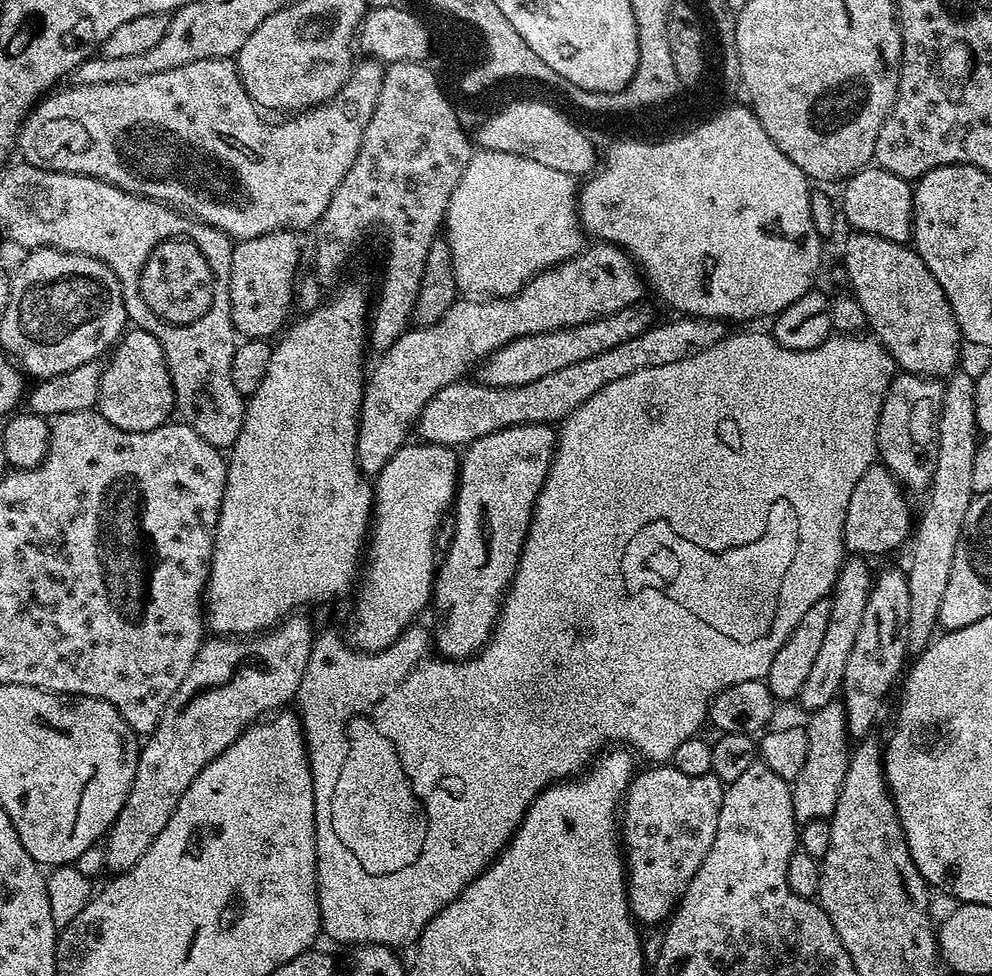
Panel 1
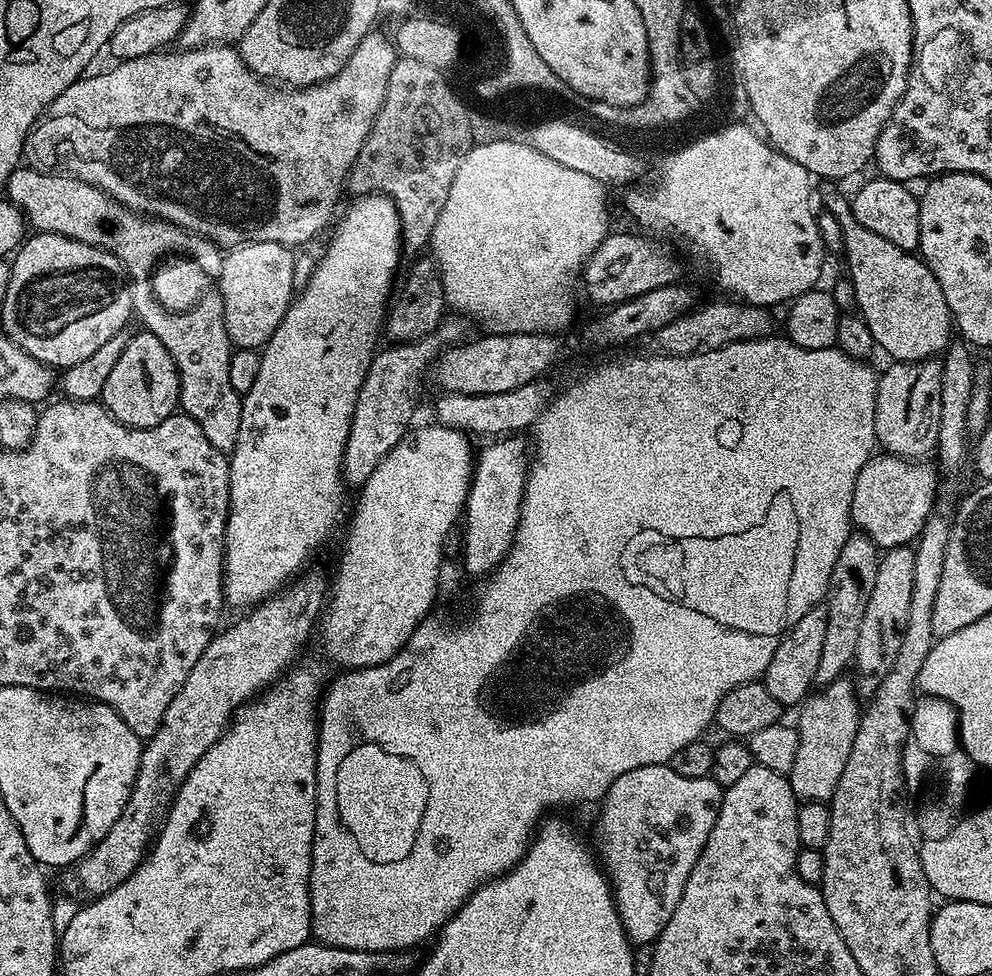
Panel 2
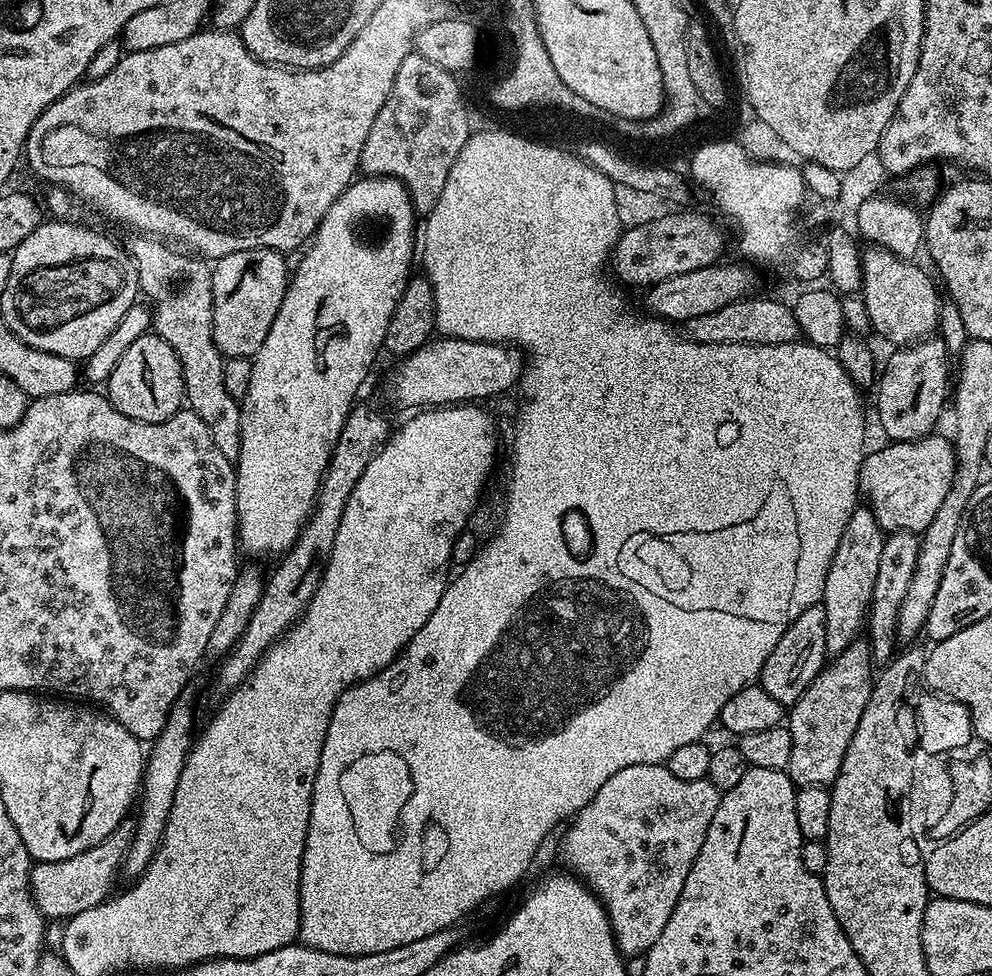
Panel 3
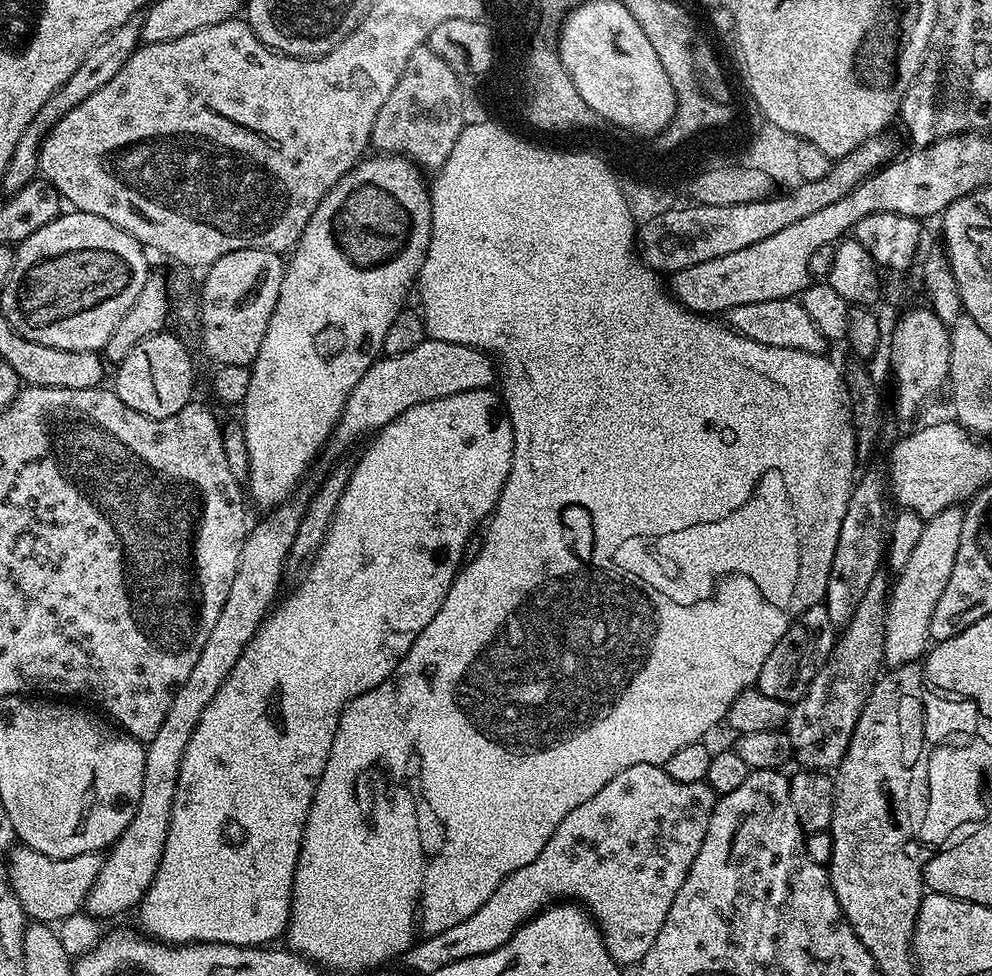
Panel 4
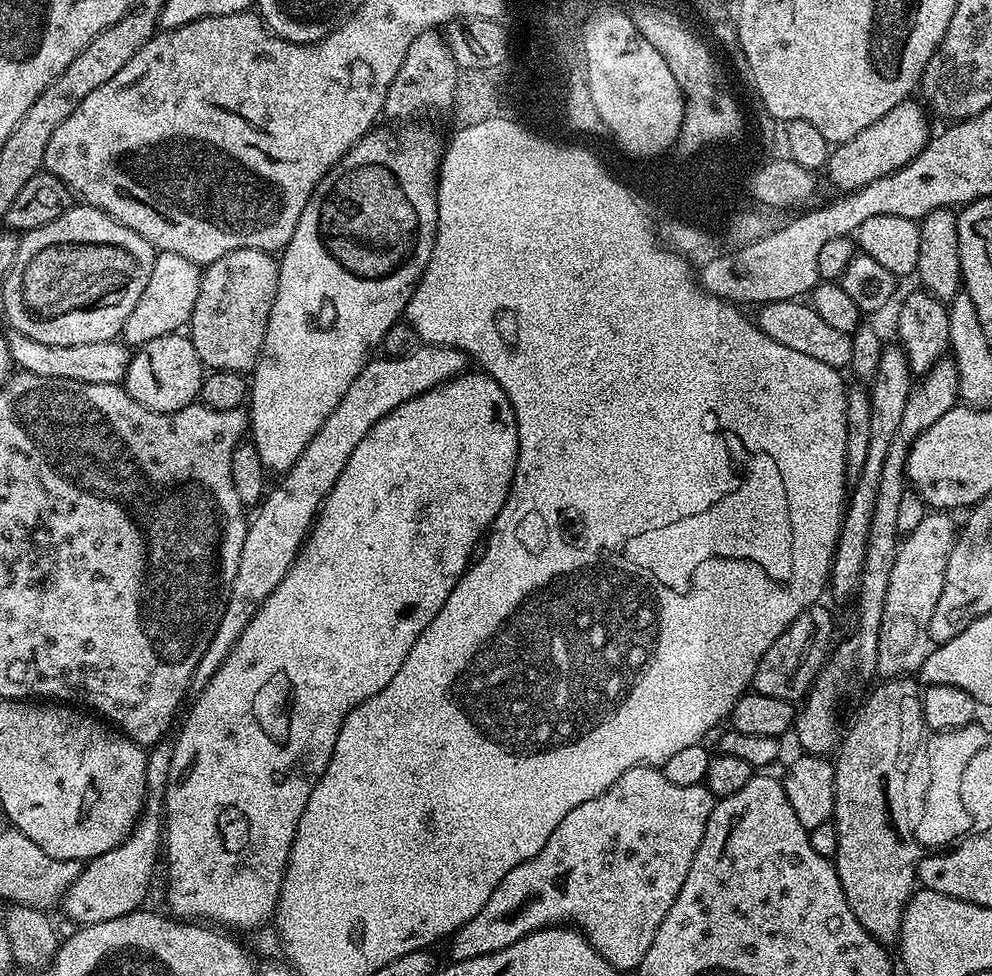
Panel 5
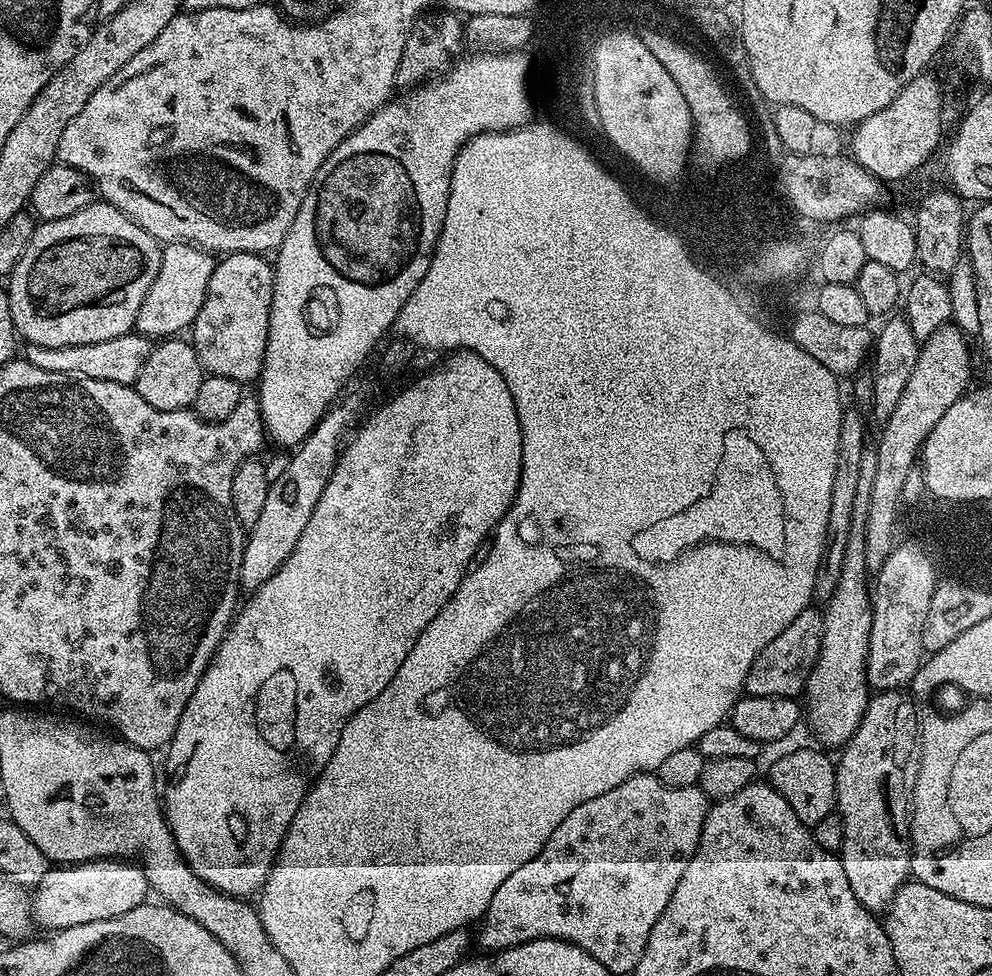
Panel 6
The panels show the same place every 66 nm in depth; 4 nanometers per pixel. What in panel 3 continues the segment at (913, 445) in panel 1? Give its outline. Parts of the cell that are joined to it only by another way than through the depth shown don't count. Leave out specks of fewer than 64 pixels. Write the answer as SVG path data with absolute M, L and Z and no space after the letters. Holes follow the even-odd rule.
M925 338L909 343L907 346L897 347L888 356L888 361L883 361L878 372L878 383L875 385L876 408L874 415L882 418L882 426L886 429L889 441L921 440L933 431L940 411L946 408L950 400L950 376L948 380L948 359L950 353L943 340L939 338Z

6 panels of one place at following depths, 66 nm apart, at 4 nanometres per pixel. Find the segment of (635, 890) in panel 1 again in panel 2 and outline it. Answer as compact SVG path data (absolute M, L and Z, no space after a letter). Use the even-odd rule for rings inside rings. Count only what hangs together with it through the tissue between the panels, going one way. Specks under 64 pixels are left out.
M655 764L626 770L626 774L616 779L599 801L600 821L596 824L596 836L600 839L598 860L612 885L612 898L624 933L633 945L651 945L662 930L666 930L670 914L678 910L678 902L682 902L686 890L686 878L690 878L690 870L694 870L694 862L698 862L698 854L702 854L706 838L710 838L710 830L714 830L721 795L721 785L711 776L682 778L682 774L674 774L668 764Z

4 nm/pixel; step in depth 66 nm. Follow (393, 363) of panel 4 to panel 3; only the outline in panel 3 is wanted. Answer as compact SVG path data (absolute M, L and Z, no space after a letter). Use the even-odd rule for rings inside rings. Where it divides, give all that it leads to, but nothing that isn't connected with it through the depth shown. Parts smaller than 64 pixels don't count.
M440 336L408 353L399 361L398 371L390 378L390 396L400 408L420 410L425 406L447 406L469 402L488 402L491 396L500 396L517 387L524 375L525 353L515 346L491 344L485 340L463 340L453 336Z

